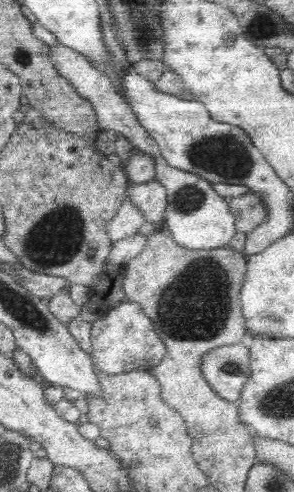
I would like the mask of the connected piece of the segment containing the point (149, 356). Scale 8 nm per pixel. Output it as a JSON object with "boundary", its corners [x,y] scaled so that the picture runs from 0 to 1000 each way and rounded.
{"boundary":[[[422,612],[357,640],[337,644],[310,665],[313,713],[327,748],[361,762],[401,762],[456,750],[514,754],[568,722],[565,703],[527,675],[517,654],[469,616]]]}

